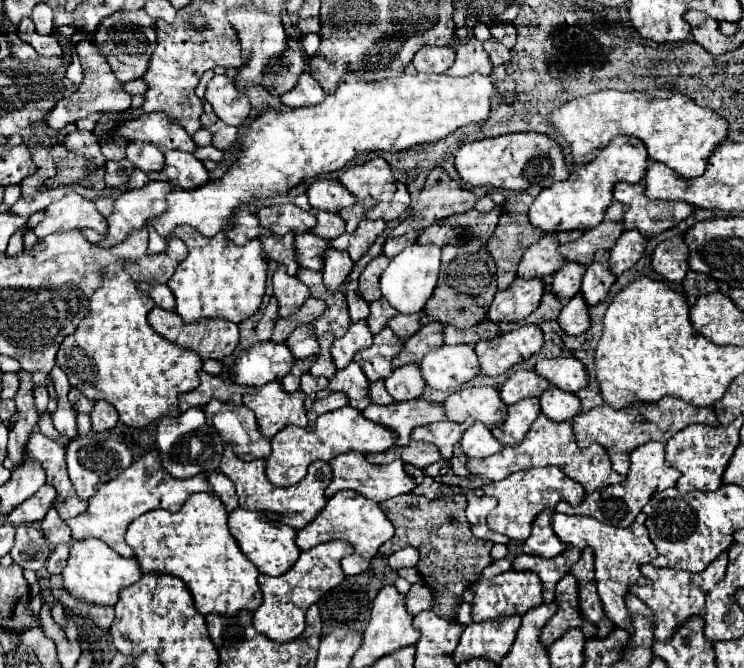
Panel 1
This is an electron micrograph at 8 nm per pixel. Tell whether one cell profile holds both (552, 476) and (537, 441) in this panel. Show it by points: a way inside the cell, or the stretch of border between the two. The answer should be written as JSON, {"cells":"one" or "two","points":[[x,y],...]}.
{"cells":"two","points":[[487,481],[501,481],[501,479],[505,479],[505,477],[512,475],[515,471],[555,466],[562,469],[567,477],[580,483],[586,495]]}

